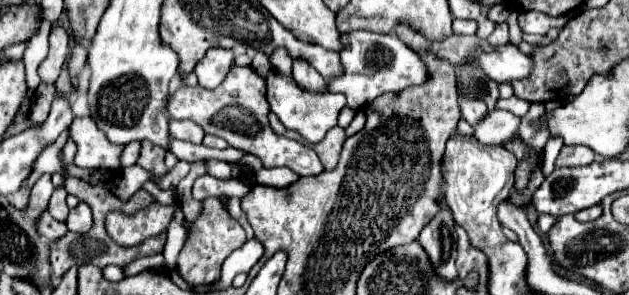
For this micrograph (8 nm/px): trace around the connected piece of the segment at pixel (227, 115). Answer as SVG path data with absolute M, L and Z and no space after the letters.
M234 66L226 80L214 88L206 90L202 86L182 86L176 90L168 104L170 118L174 120L192 120L204 128L206 134L216 134L224 138L230 146L256 154L264 168L288 166L300 176L320 174L324 170L320 158L310 146L304 146L286 136L278 136L268 124L268 100L266 100L266 80L260 78L252 68Z

